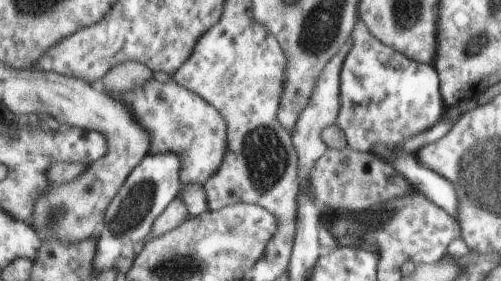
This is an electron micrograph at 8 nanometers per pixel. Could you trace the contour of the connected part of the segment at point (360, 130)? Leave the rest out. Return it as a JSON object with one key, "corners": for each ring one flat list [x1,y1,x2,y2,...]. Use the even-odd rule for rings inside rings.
{"corners":[[361,18,355,22,351,38,351,49,340,71,343,113,335,123,341,127,348,147,367,153,375,145,401,145,445,119,449,109,442,100,441,78,434,64,413,61,383,45]]}

